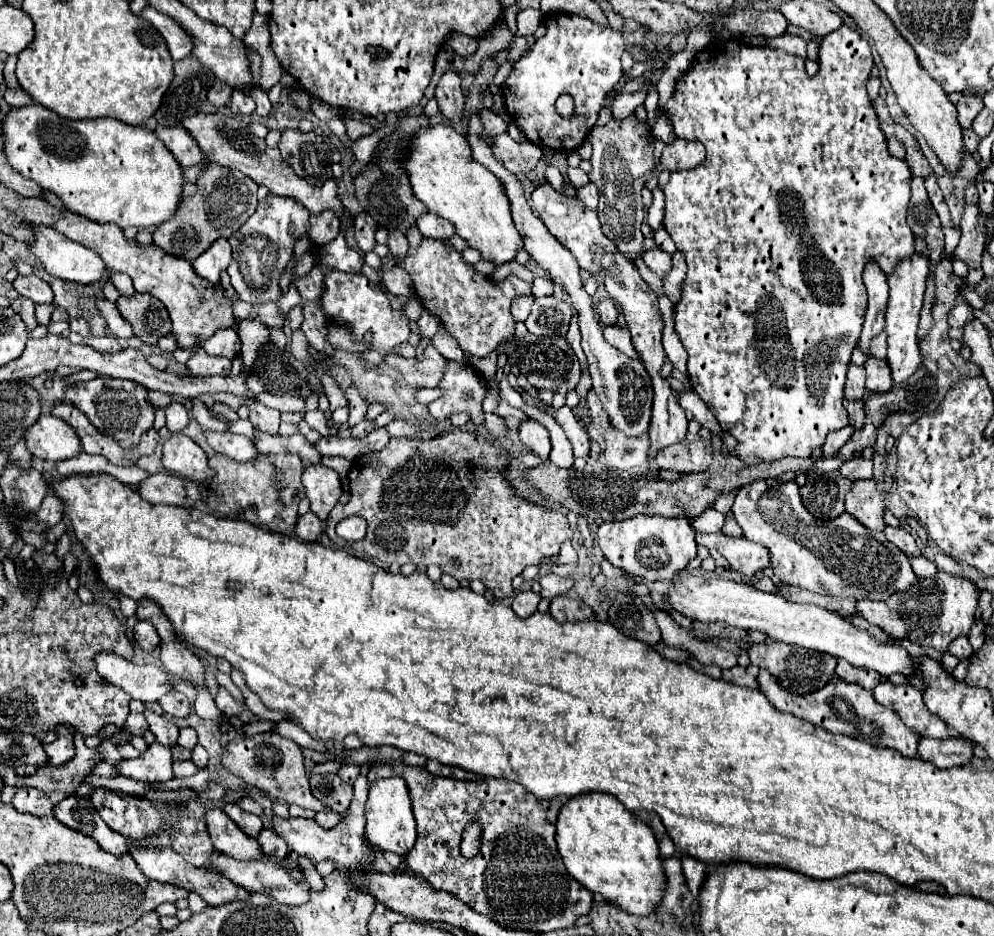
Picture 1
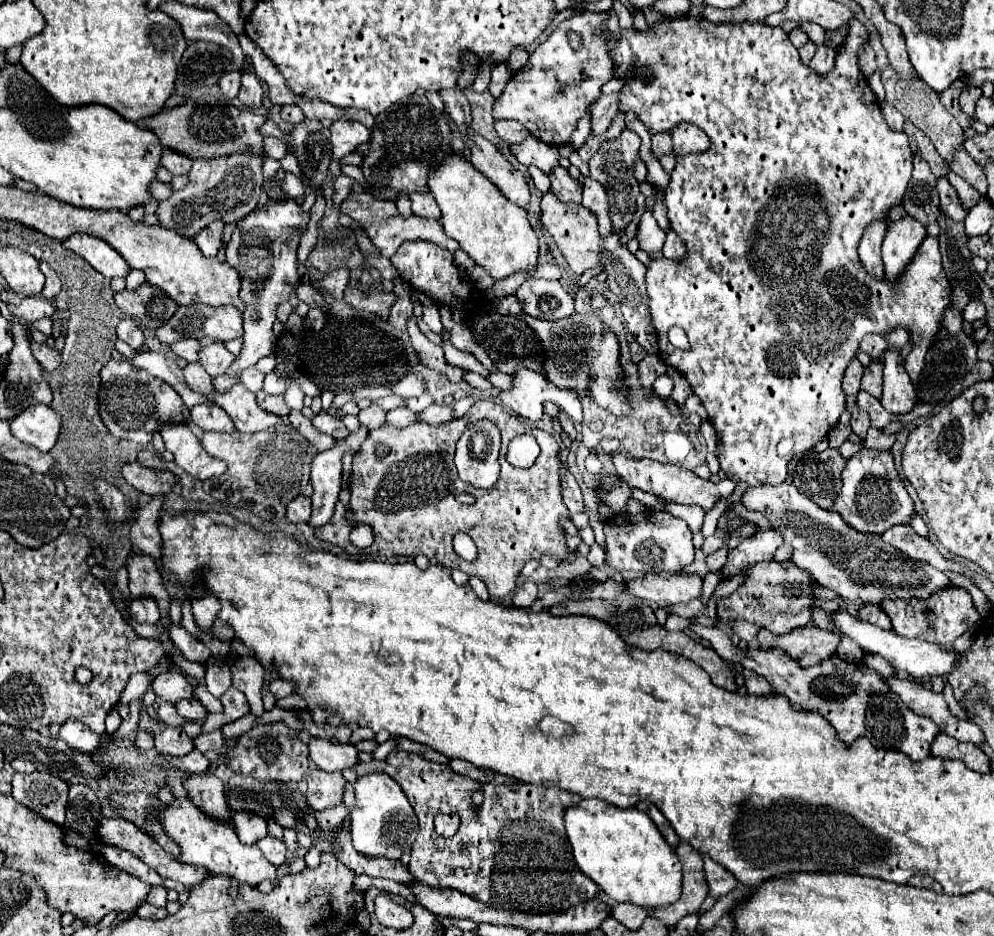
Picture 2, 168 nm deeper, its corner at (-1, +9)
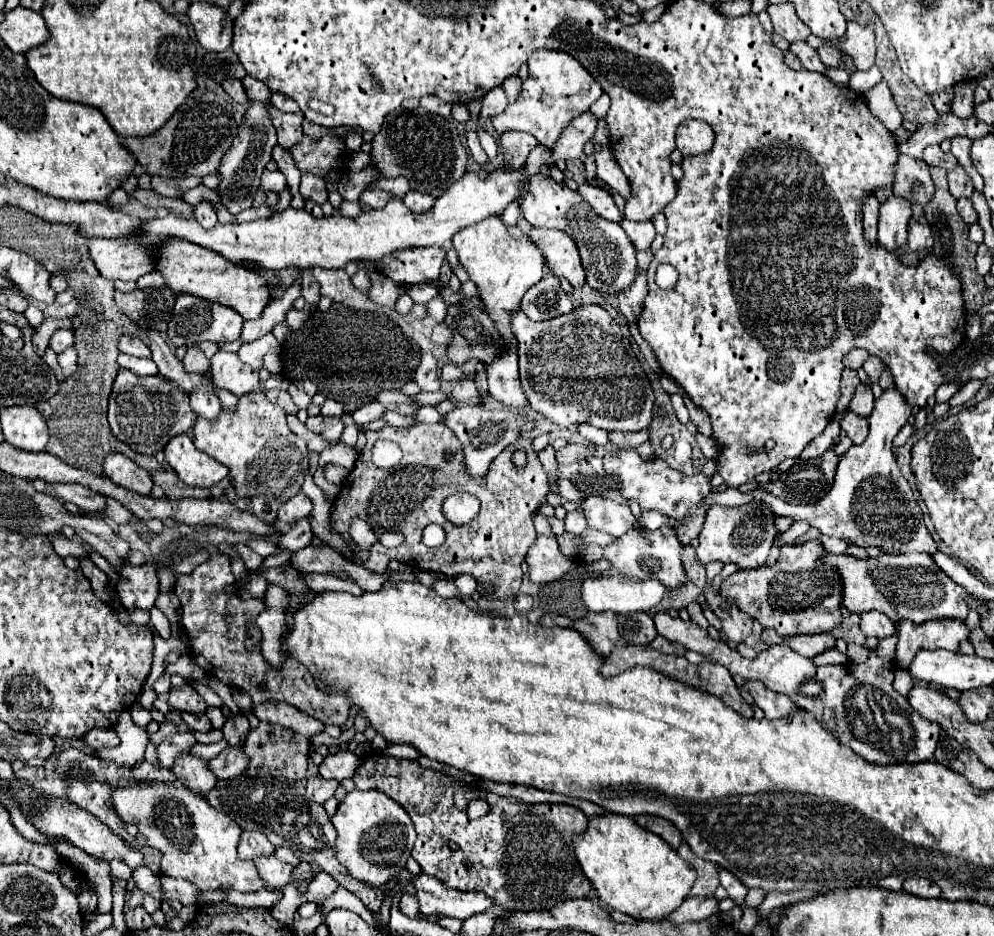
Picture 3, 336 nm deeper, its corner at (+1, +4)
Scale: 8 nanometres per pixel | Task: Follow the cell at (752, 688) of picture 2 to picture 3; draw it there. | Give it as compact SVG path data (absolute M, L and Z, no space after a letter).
M747 681L745 683L747 691L751 693L753 701L763 709L767 719L777 719L777 717L785 717L791 711L799 711L799 707L795 703L789 701L787 695L783 693L775 693L771 689L767 689L761 681Z

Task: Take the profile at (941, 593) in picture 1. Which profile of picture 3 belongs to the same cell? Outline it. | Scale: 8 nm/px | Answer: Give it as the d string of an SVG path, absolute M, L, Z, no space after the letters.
M901 619L901 623L897 623L897 637L899 637L899 641L897 641L897 659L899 659L901 667L907 667L919 649L959 651L959 643L963 639L967 639L969 635L971 635L971 629L961 619L931 619L929 623L919 623L919 625L915 625L909 619L907 621Z

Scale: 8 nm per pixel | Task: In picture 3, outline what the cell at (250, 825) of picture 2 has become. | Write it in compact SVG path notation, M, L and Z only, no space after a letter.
M243 831L239 841L239 857L241 859L255 859L259 855L273 853L273 843L261 831Z

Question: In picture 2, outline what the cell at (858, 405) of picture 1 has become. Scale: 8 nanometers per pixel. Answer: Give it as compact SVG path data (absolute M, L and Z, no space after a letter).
M847 398L847 406L851 410L851 422L849 422L849 426L861 438L861 442L863 442L865 434L869 430L869 414L865 410L861 410L861 408L855 406L855 398Z

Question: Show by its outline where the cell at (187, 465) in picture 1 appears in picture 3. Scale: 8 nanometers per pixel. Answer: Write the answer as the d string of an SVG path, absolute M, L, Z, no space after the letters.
M177 435L177 439L169 441L165 445L165 459L179 479L191 487L211 487L229 473L225 465L201 453L189 435Z

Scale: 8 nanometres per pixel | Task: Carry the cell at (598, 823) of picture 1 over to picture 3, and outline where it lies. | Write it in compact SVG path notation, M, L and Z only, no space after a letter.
M601 813L593 815L587 823L587 829L581 835L573 835L575 855L577 861L585 873L585 877L593 883L597 889L599 901L611 909L617 909L625 915L631 915L635 919L663 919L671 911L675 911L683 899L687 897L689 889L693 887L695 873L693 867L677 855L659 835L653 835L639 827L631 817L617 815L617 813Z

